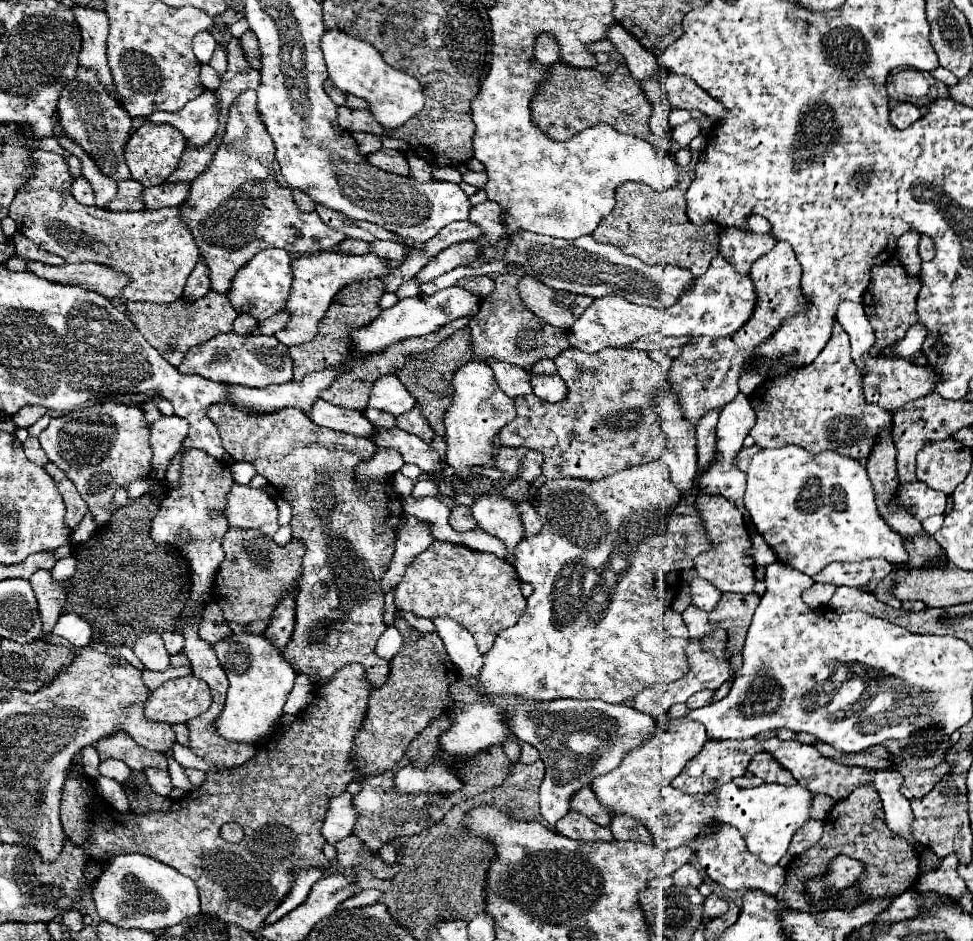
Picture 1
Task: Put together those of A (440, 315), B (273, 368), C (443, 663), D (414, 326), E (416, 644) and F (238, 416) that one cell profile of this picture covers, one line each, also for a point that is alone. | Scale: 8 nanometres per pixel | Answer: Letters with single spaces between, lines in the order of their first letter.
A D
B
C E
F

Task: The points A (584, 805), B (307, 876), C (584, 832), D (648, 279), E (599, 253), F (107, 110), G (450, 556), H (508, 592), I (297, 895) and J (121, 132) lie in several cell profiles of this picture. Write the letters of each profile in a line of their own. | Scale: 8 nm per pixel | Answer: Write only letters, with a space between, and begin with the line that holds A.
A
B I
C
D E
F J
G H

